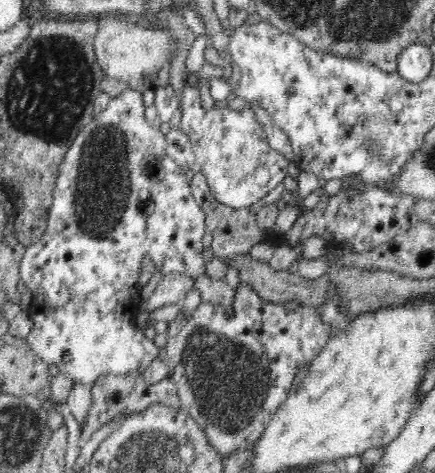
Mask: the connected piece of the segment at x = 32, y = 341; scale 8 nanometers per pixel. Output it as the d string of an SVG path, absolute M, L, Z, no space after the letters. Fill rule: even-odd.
M128 88L108 103L108 106L100 113L96 113L94 119L88 126L85 126L76 135L74 141L69 145L68 151L59 165L59 173L53 189L53 202L50 206L47 219L46 231L42 237L26 247L23 258L19 265L19 272L22 281L33 293L34 303L39 303L39 310L33 320L33 329L28 333L26 340L28 345L38 354L49 366L56 365L59 371L66 373L74 381L92 385L96 379L104 374L128 374L142 373L149 365L158 358L159 349L153 340L144 336L143 330L136 328L136 317L140 311L141 287L139 280L140 262L144 257L150 256L156 265L156 269L162 274L172 272L182 273L191 278L198 277L205 273L203 258L203 237L205 234L205 213L198 202L192 196L191 183L186 177L186 170L178 166L173 158L165 154L165 135L160 132L158 126L145 119L145 106L143 96L138 90ZM69 351L71 360L62 362L62 353Z

